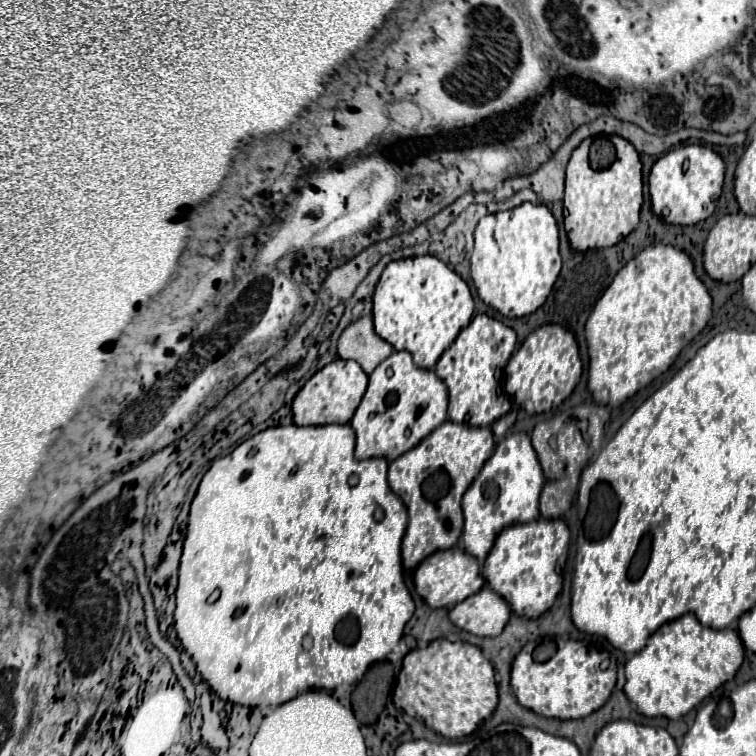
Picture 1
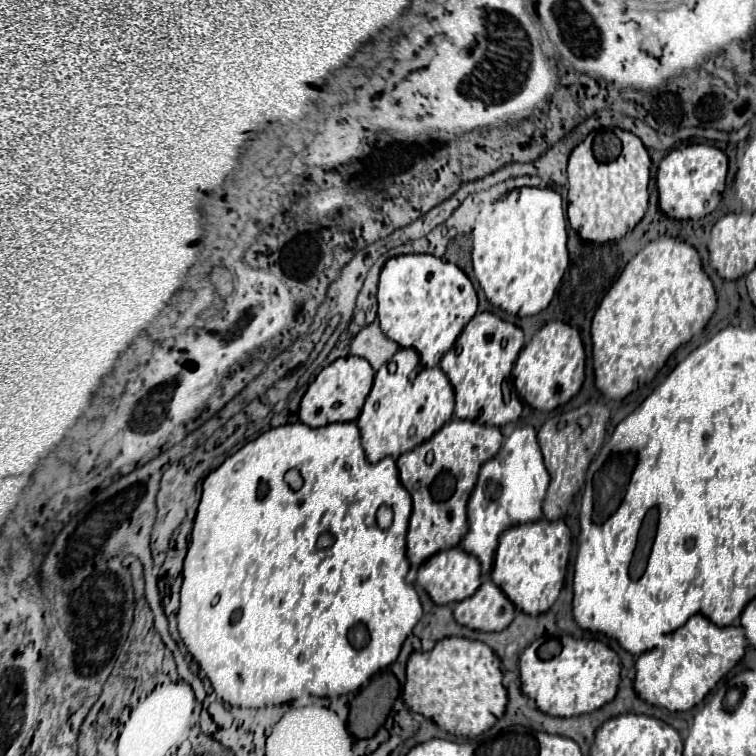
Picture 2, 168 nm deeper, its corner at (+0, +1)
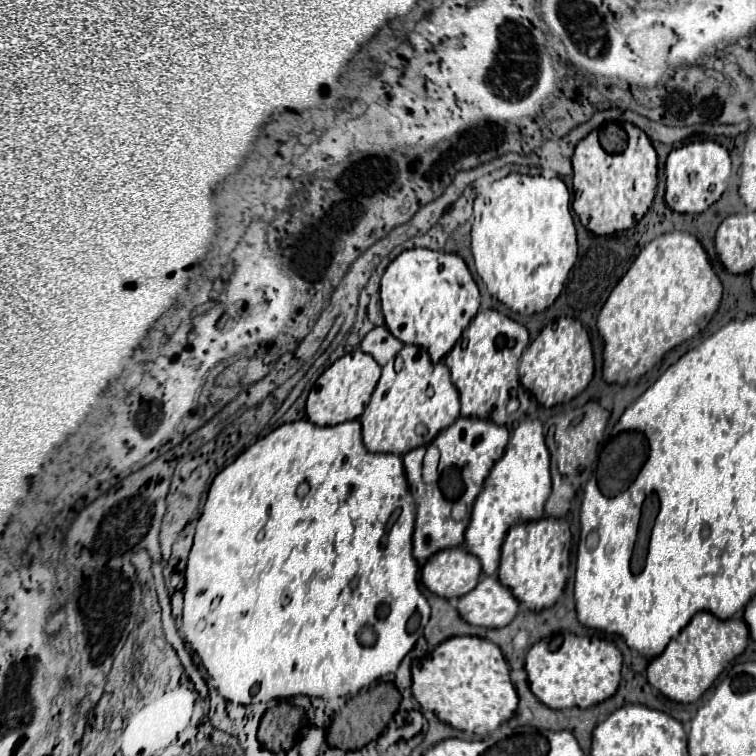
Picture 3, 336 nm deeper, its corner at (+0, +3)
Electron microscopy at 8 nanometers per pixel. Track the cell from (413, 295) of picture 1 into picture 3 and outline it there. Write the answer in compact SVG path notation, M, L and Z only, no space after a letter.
M407 249L401 255L397 255L389 267L385 269L381 277L381 309L385 327L391 331L393 337L397 337L405 345L417 345L425 347L429 351L429 357L433 363L439 363L445 359L445 355L453 349L461 333L467 329L467 325L473 321L473 317L479 311L479 289L469 273L465 261L453 253L445 251L431 251L431 249Z

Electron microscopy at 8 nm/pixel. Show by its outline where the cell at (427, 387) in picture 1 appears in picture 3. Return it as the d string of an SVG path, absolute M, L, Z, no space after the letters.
M405 345L399 357L403 359L403 367L395 371L393 361L383 367L371 401L361 415L363 443L371 453L403 455L415 447L429 445L459 417L459 393L451 383L447 365L433 363L427 351L417 345Z

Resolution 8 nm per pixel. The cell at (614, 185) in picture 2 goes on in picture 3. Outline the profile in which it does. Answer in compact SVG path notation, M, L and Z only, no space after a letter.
M625 123L625 141L625 149L611 155L599 145L599 131L591 131L573 153L573 211L583 227L595 235L611 235L633 227L647 213L655 195L657 155L649 137Z

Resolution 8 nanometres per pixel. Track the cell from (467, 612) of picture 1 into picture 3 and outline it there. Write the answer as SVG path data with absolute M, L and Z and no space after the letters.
M483 577L479 585L459 599L463 621L479 627L505 627L513 621L519 601L505 589L497 577Z

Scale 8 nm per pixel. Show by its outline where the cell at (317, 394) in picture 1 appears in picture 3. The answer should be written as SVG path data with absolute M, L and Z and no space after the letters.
M353 351L337 359L331 367L323 371L323 375L315 383L315 391L309 391L307 397L307 419L315 425L337 425L343 421L353 421L359 419L365 405L369 403L369 397L379 381L381 367L377 361L363 351Z

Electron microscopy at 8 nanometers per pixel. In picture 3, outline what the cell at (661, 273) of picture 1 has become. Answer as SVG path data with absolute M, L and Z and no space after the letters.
M673 231L647 243L611 291L597 319L597 331L603 339L603 379L619 385L629 379L637 381L667 351L707 327L721 295L721 281L695 237Z

